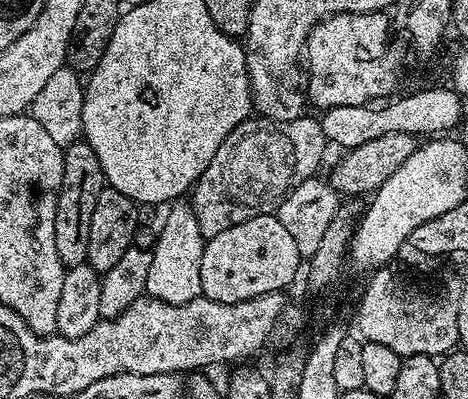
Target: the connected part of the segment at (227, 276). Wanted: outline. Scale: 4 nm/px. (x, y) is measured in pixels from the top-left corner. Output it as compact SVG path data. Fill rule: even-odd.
M275 213L259 214L242 224L234 224L226 228L226 232L218 232L218 236L205 241L202 252L202 294L215 302L241 302L254 296L284 292L295 280L299 270L301 273L302 259L290 232L282 228Z

